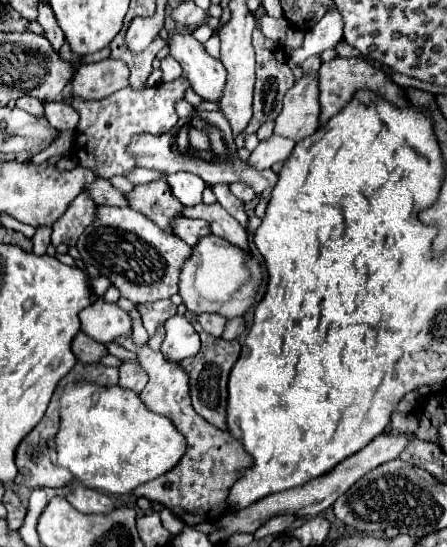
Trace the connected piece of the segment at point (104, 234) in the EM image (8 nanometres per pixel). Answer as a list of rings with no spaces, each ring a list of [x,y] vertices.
[[[97,206],[95,220],[77,240],[77,250],[85,266],[97,268],[99,274],[107,276],[111,284],[121,290],[123,298],[145,304],[171,298],[177,292],[181,262],[189,258],[191,246],[173,232],[161,230],[145,218],[145,214],[135,212],[129,206]]]

